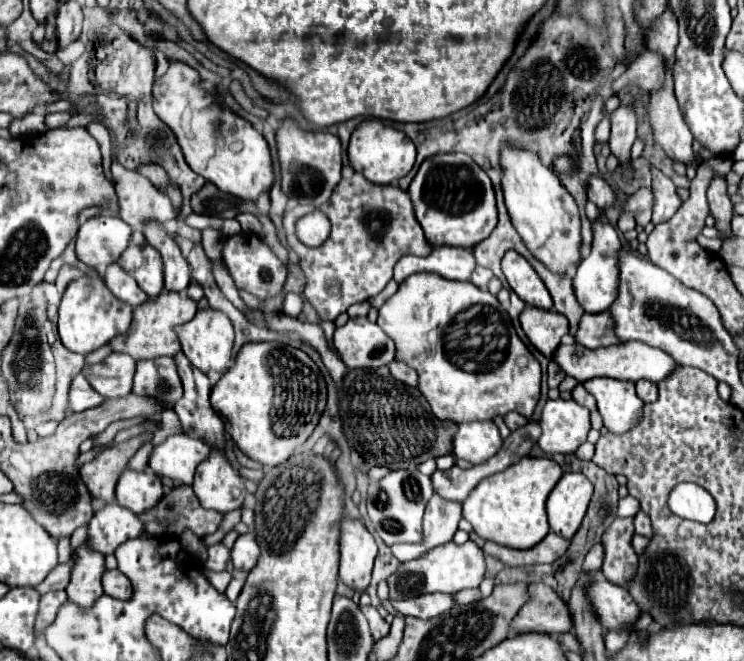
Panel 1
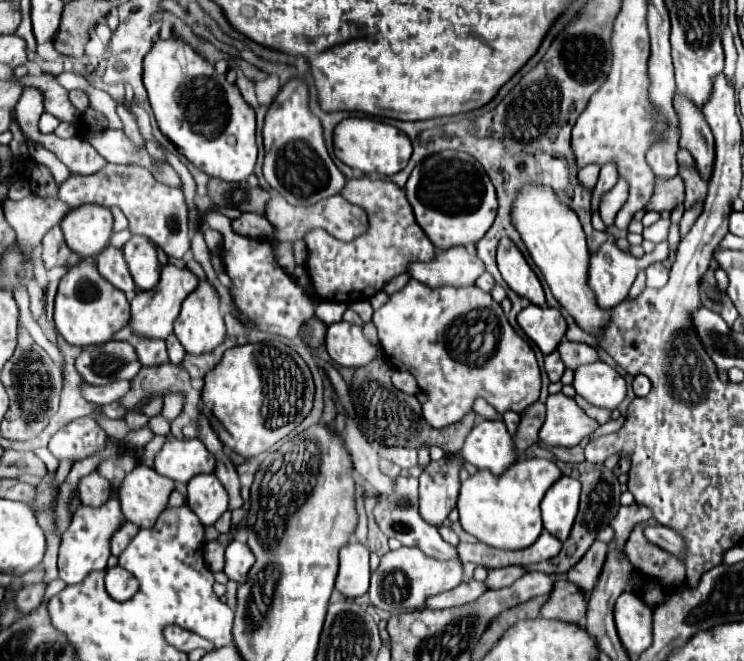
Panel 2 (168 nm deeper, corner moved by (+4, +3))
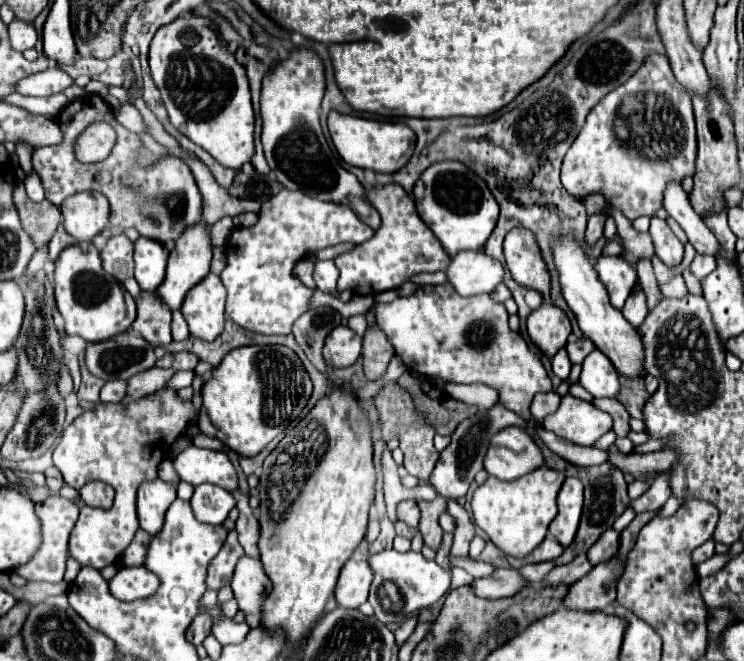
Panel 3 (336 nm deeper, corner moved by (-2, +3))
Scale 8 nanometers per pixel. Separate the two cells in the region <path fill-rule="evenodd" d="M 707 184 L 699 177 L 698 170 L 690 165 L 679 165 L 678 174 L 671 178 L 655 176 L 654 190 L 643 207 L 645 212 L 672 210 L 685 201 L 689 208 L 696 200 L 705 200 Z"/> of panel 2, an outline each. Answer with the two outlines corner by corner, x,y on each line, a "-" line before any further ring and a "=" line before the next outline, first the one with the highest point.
679,165
678,176
682,177
685,186
685,207
689,208
696,200
705,200
707,184
699,177
698,170
690,165
=
655,176
654,190
643,207
645,212
664,212
672,210
685,200
685,186
682,177
671,178

